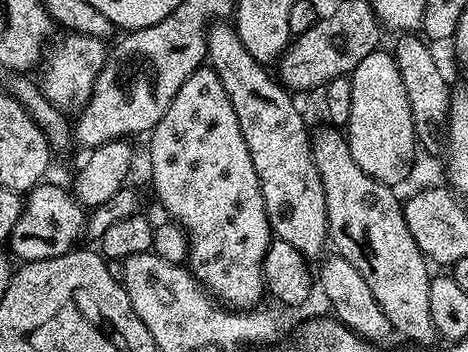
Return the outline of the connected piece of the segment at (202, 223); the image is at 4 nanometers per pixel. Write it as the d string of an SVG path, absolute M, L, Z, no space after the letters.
M201 67L194 70L190 75L190 79L186 79L186 83L182 83L178 95L174 95L174 103L170 103L166 115L162 115L159 123L152 128L147 141L146 148L153 163L150 189L156 192L156 197L160 200L161 207L168 212L167 216L175 221L188 237L187 268L191 270L196 280L221 306L230 310L243 311L257 308L261 304L260 296L265 296L266 293L264 260L266 259L266 251L273 243L274 234L266 215L266 203L262 199L262 187L258 183L258 175L254 171L254 163L250 163L250 151L246 151L246 139L242 139L242 127L238 127L238 115L234 115L234 107L230 103L230 95L226 95L226 87L222 87L222 79L218 79L218 75L211 67Z

